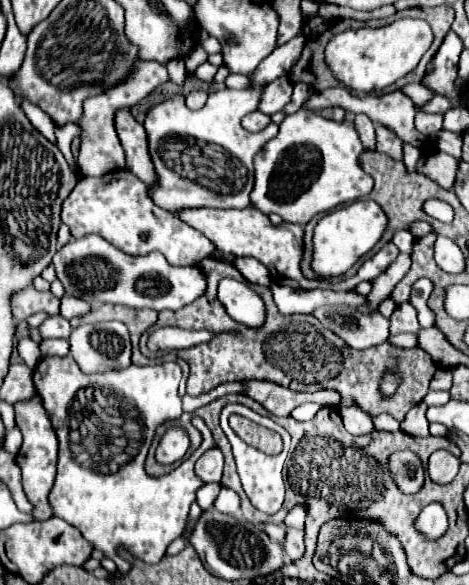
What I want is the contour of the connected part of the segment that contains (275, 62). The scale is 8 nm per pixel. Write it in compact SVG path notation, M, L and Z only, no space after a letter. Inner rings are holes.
M297 36L293 40L289 40L287 44L275 48L251 74L251 86L249 88L243 88L243 90L229 90L229 88L223 88L223 90L217 90L217 92L211 92L205 106L197 112L189 110L183 102L181 96L175 96L167 102L161 102L157 106L153 106L149 112L147 112L147 118L145 118L145 132L147 132L147 140L149 140L149 154L151 154L151 160L153 160L153 166L155 166L155 174L157 174L157 186L155 188L149 188L149 198L165 208L165 210L179 210L179 208L247 208L251 206L249 202L249 194L253 190L253 156L277 134L277 124L271 124L267 126L265 130L261 132L247 132L243 130L241 126L241 118L253 110L257 110L257 104L261 100L261 94L263 94L263 88L267 84L271 84L273 80L277 80L279 76L287 74L293 66L293 62L301 56L301 50L303 50L303 44L305 44L305 38L303 36Z

